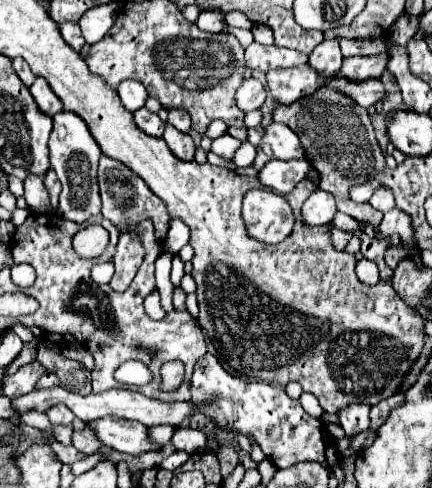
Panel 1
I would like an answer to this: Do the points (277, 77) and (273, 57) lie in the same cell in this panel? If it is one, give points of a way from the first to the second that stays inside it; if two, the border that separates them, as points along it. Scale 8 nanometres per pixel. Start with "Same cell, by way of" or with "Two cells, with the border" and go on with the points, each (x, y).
Two cells, with the border (266, 73), (268, 73), (272, 68), (293, 68), (294, 66), (300, 66), (300, 64), (308, 63)

